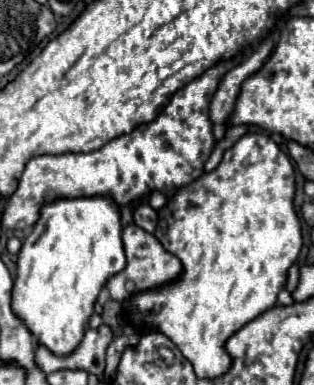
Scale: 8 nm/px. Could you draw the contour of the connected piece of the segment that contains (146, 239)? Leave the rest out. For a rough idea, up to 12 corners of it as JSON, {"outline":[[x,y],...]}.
{"outline":[[136,224],[122,230],[126,268],[108,280],[114,300],[180,278],[182,262]]}

